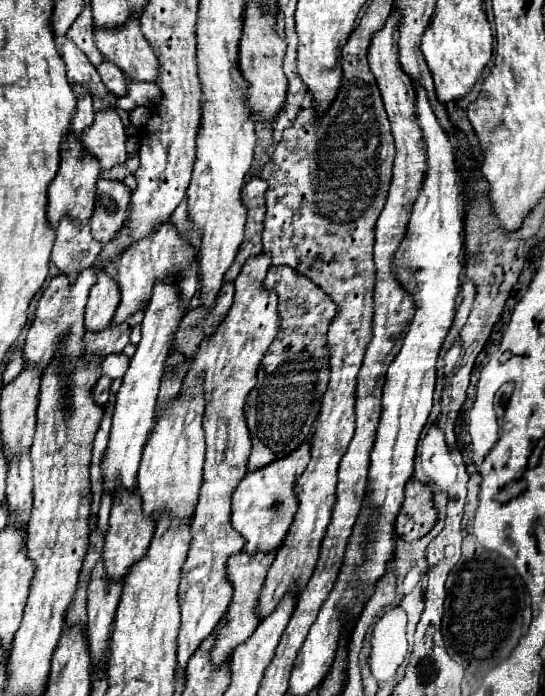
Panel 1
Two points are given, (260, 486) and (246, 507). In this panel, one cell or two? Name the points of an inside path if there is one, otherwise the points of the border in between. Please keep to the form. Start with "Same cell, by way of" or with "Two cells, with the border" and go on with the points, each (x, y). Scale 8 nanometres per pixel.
Same cell, by way of (245, 505)

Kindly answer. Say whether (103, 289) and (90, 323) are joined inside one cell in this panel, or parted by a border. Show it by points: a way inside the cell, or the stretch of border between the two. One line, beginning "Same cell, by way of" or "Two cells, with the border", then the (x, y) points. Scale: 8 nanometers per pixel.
Same cell, by way of (99, 317)

